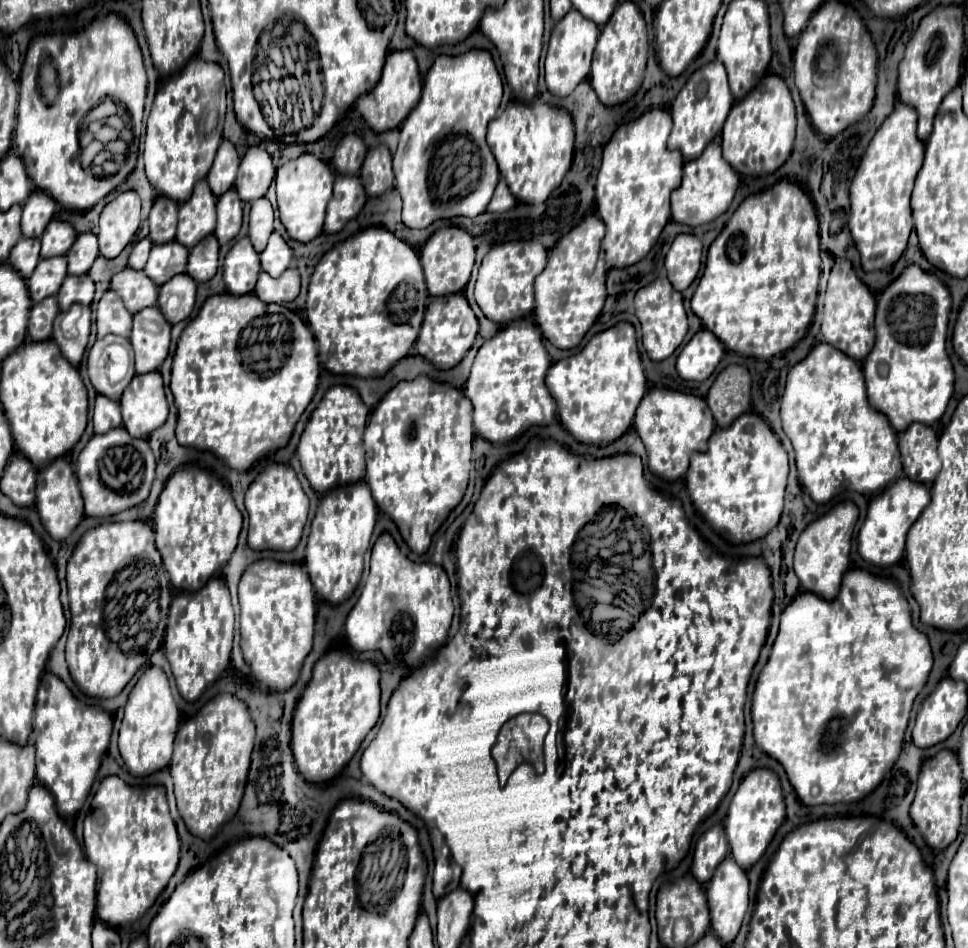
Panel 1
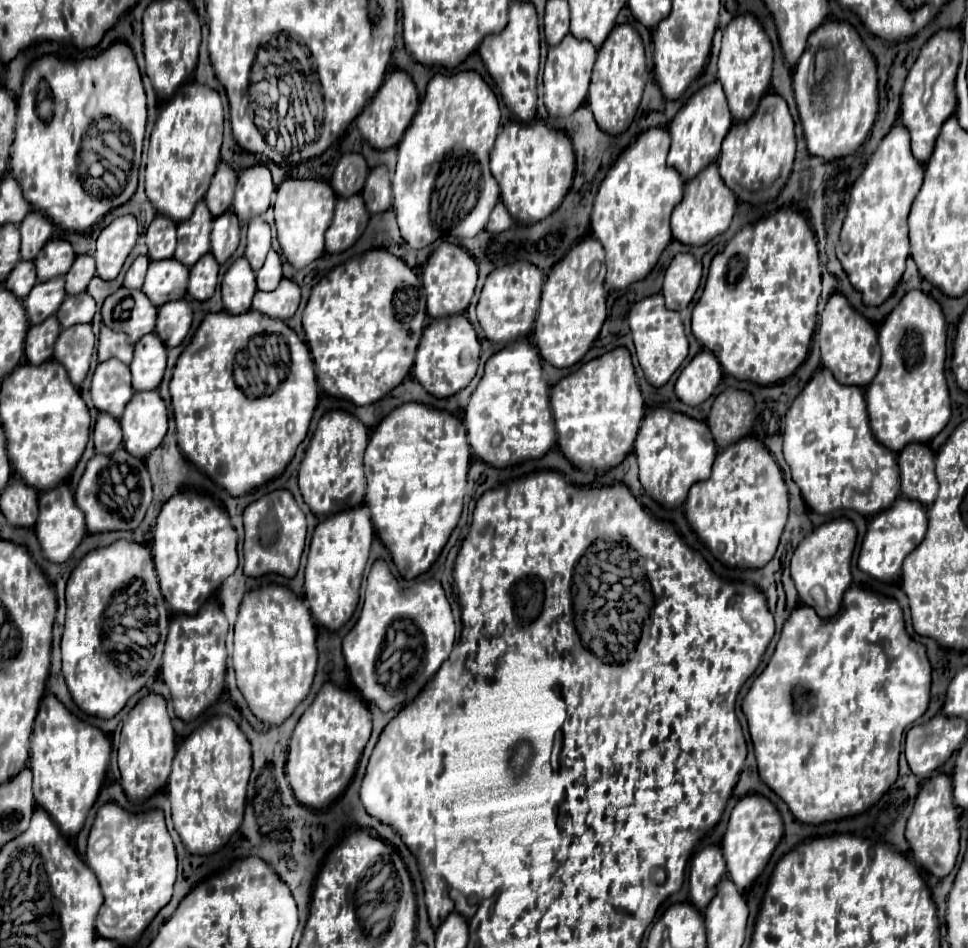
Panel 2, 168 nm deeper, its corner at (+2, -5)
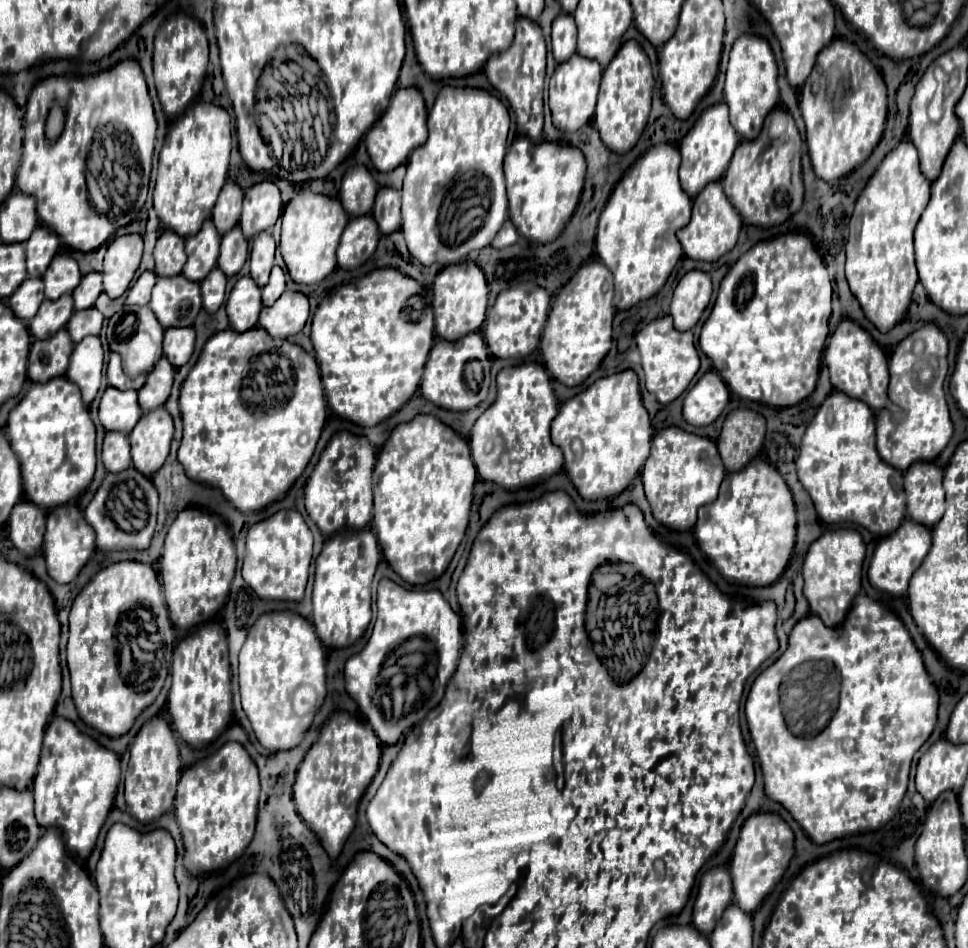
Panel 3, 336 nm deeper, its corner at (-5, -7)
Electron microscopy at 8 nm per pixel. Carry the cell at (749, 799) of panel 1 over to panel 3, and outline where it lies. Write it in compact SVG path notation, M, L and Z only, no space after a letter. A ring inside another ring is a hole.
M754 813L744 823L730 861L730 875L732 875L736 905L744 913L752 915L760 907L760 903L772 893L772 889L780 883L792 857L794 857L794 833L786 825L786 821L776 813Z

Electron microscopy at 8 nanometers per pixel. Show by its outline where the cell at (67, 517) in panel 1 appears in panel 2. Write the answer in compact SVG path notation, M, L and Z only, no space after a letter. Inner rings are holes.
M65 483L57 485L55 489L43 491L39 495L39 519L37 519L37 525L35 525L35 533L37 533L37 539L41 543L45 557L49 561L55 561L55 563L67 561L71 557L71 553L75 551L75 547L81 543L83 535L87 533L85 515L77 507L71 489Z

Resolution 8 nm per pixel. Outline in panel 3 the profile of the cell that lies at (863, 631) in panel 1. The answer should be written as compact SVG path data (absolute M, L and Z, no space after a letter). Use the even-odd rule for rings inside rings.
M864 593L854 599L850 615L844 625L836 629L828 629L818 615L808 615L794 625L788 649L782 657L756 677L746 701L746 719L764 777L764 793L790 811L808 837L818 845L854 833L878 831L888 823L888 819L892 819L892 815L896 815L896 807L900 807L904 799L914 753L932 735L936 709L938 691L924 669L920 651L914 647L910 633L898 615L884 609ZM810 659L832 661L840 669L842 691L840 705L828 727L816 737L800 739L794 737L784 723L778 687L790 669Z

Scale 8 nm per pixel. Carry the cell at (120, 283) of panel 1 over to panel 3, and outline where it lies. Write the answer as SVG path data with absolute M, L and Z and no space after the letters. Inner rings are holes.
M124 305L120 313L112 315L108 321L108 345L110 351L118 353L124 363L124 373L130 379L136 379L136 375L148 375L152 367L156 365L156 359L162 357L162 339L164 339L164 329L158 323L156 315L148 305L138 307L138 305Z

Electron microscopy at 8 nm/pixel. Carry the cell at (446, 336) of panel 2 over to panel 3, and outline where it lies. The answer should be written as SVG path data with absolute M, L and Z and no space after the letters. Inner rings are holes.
M470 333L454 343L450 341L444 341L444 339L438 339L428 355L428 361L426 361L426 367L424 367L424 377L422 377L422 385L420 385L420 393L426 401L432 401L436 407L442 407L442 409L448 409L448 411L472 411L476 407L480 407L482 401L486 401L488 397L488 391L482 389L478 393L474 393L466 383L464 383L464 365L468 361L482 361L486 363L486 369L488 369L488 363L490 363L490 353L488 353L488 347L484 345L484 339L480 333Z

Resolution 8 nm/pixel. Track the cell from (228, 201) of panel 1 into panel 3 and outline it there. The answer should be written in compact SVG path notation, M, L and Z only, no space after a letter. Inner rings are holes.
M236 225L232 231L228 231L222 237L218 267L224 271L226 277L232 277L242 269L242 265L246 263L246 257L248 257L248 241L244 239L240 227Z

